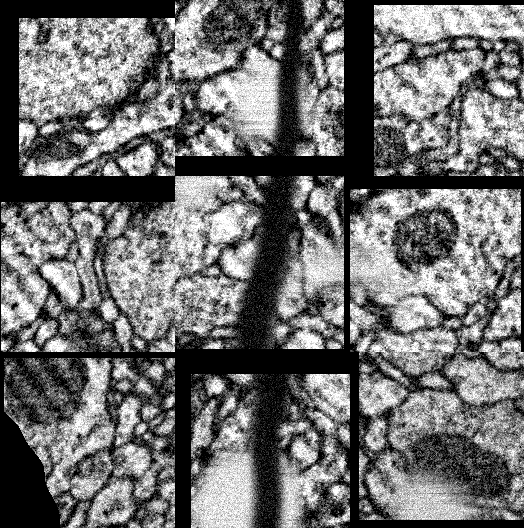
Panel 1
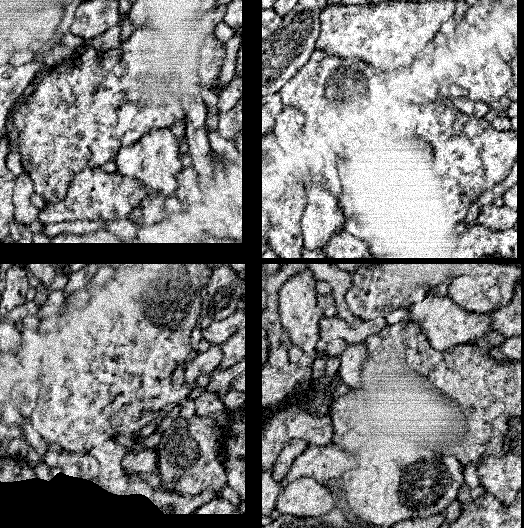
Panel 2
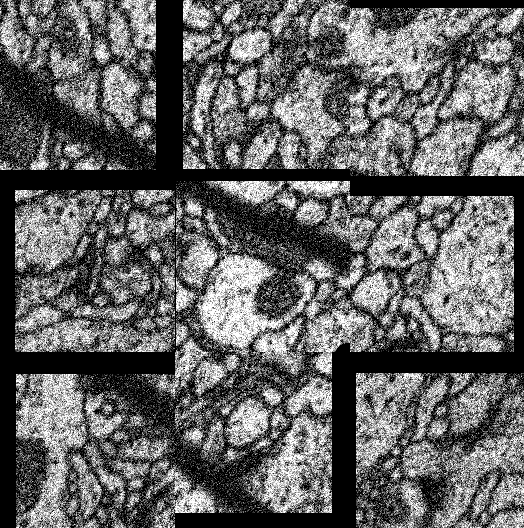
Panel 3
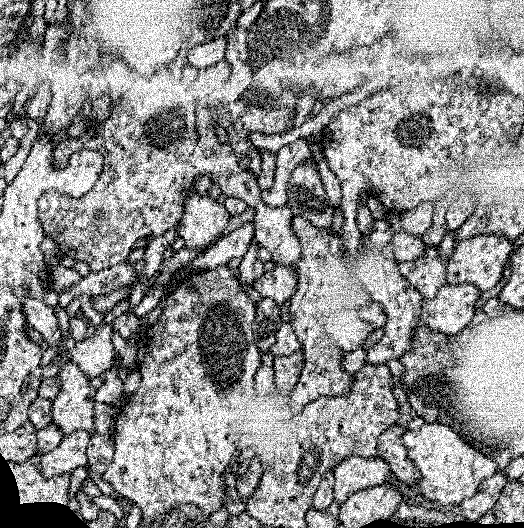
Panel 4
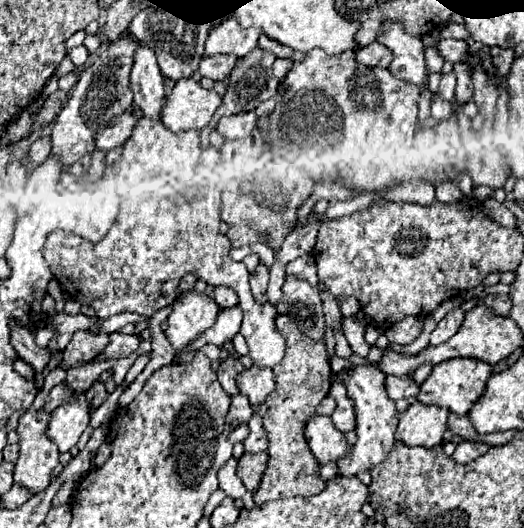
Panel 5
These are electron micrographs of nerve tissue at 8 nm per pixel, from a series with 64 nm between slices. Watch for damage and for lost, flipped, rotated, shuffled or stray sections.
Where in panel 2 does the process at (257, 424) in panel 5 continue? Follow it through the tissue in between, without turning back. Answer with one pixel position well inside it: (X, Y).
(219, 332)

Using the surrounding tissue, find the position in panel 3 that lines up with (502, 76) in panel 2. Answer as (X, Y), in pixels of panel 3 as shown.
(146, 275)

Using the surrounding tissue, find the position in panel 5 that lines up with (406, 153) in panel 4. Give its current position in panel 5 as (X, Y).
(399, 266)

